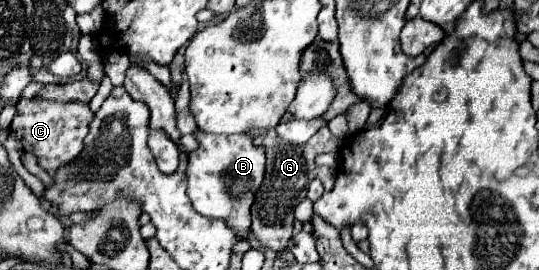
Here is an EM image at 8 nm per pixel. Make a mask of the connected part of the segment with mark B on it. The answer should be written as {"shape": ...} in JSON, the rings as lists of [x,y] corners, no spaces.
{"shape":[[[194,133],[200,147],[190,153],[188,161],[188,197],[194,209],[212,219],[224,221],[234,229],[242,239],[250,235],[250,207],[254,203],[254,193],[258,191],[264,179],[266,157],[262,145],[256,147],[252,139],[244,135],[212,135],[212,133]]]}

